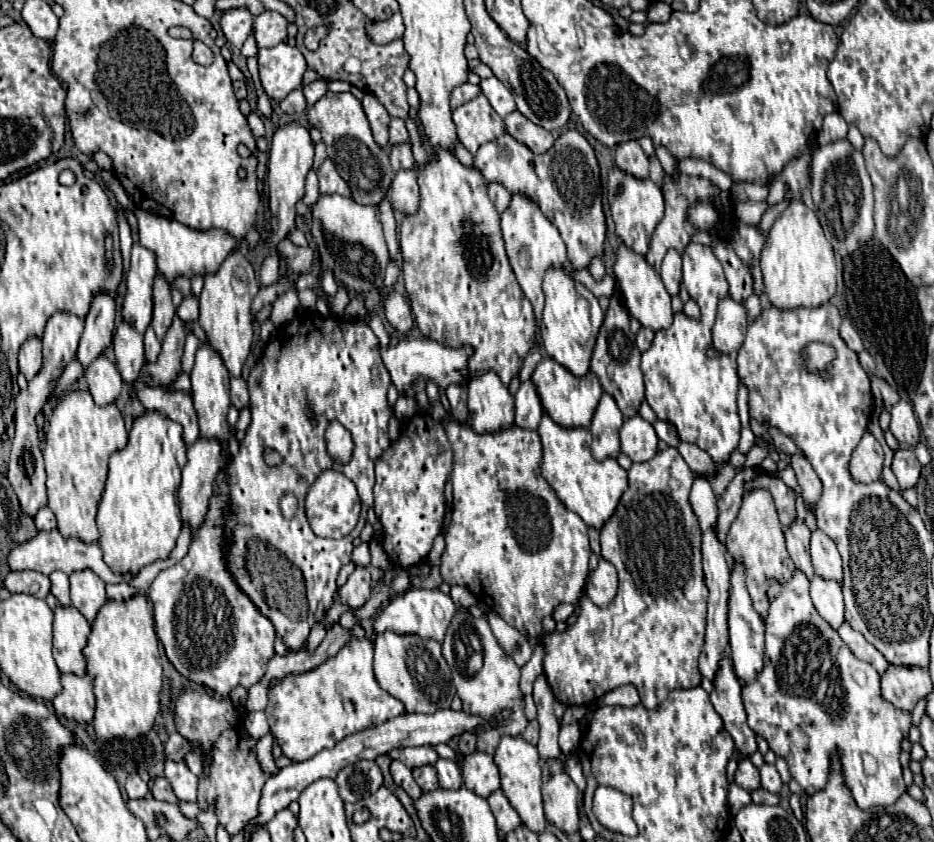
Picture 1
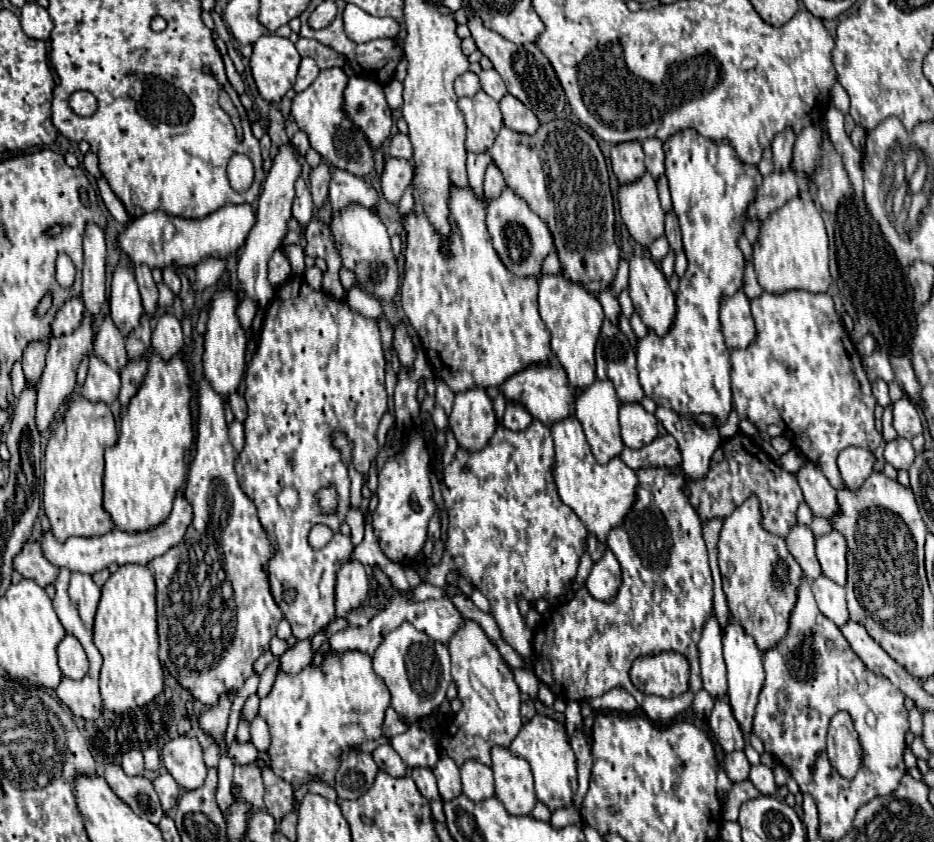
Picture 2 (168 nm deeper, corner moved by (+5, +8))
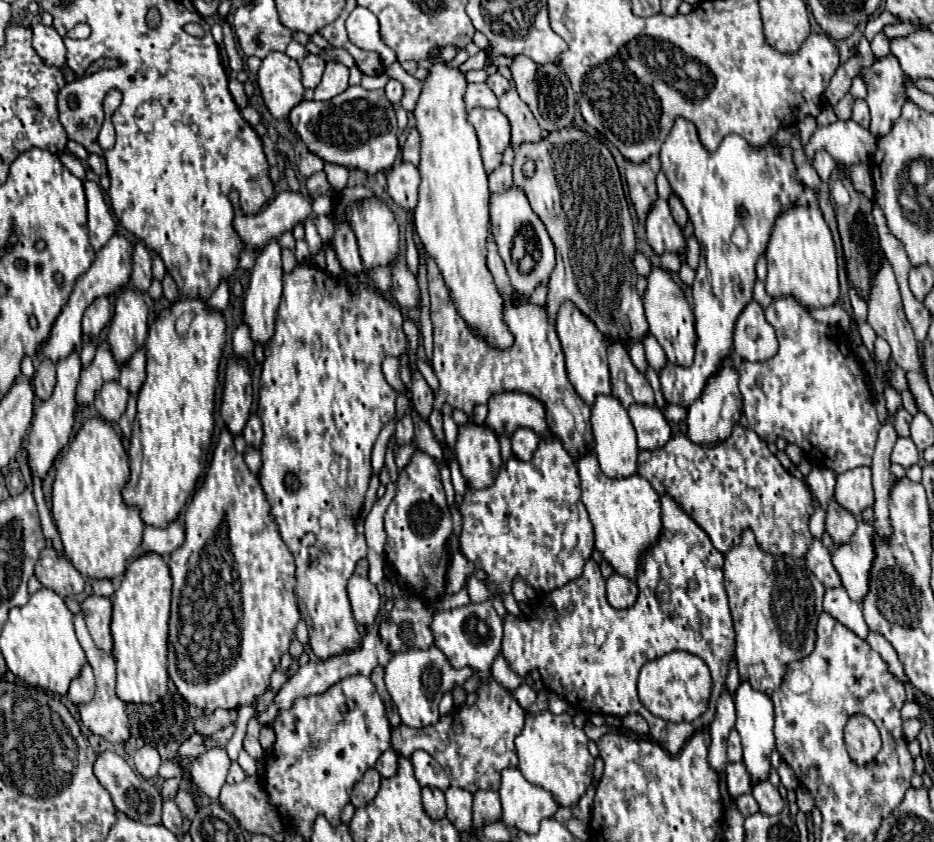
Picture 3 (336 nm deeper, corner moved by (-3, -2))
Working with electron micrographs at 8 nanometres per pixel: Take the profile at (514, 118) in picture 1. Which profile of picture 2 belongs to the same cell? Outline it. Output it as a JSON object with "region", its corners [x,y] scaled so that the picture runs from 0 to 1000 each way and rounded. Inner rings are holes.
{"region":[[[540,113],[537,120],[535,120],[535,132],[537,132],[539,147],[548,153],[548,156],[555,156],[555,158],[574,158],[574,153],[578,151],[576,146],[576,139],[559,122],[555,120],[550,113]]]}

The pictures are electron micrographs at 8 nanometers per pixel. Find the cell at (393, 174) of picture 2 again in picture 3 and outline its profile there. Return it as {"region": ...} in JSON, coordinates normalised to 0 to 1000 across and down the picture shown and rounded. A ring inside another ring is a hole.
{"region":[[[426,191],[415,203],[415,229],[426,246],[433,251],[441,251],[445,246],[450,208],[441,194]]]}

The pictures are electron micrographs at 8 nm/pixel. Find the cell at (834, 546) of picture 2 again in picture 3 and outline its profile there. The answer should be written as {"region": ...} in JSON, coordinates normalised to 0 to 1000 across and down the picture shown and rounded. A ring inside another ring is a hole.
{"region":[[[919,621],[912,640],[891,654],[891,669],[901,688],[901,697],[914,714],[923,714],[929,704],[929,683],[936,664],[934,633],[934,624]]]}

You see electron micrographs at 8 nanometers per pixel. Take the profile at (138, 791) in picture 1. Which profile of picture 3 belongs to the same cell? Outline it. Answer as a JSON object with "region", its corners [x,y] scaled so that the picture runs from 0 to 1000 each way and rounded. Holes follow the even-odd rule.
{"region":[[[156,885],[143,894],[143,911],[154,925],[163,925],[169,918],[171,911],[171,897],[165,887]]]}

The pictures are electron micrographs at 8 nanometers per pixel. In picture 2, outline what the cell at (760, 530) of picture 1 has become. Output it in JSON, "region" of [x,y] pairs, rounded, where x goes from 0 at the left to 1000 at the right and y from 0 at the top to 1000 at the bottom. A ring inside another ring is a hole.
{"region":[[[801,590],[801,595],[788,602],[786,609],[775,619],[769,657],[773,700],[784,738],[809,761],[809,768],[816,776],[824,773],[844,752],[846,728],[852,719],[854,695],[861,681],[846,659],[839,640],[822,633],[814,624],[814,600],[809,590]]]}

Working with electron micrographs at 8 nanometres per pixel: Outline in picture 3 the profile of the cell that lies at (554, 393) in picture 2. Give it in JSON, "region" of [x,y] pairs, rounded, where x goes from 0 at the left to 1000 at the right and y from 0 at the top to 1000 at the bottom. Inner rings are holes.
{"region":[[[557,464],[527,469],[522,476],[520,505],[527,507],[533,517],[548,517],[555,507],[565,507],[578,519],[587,514],[582,481],[578,479],[578,474]]]}

